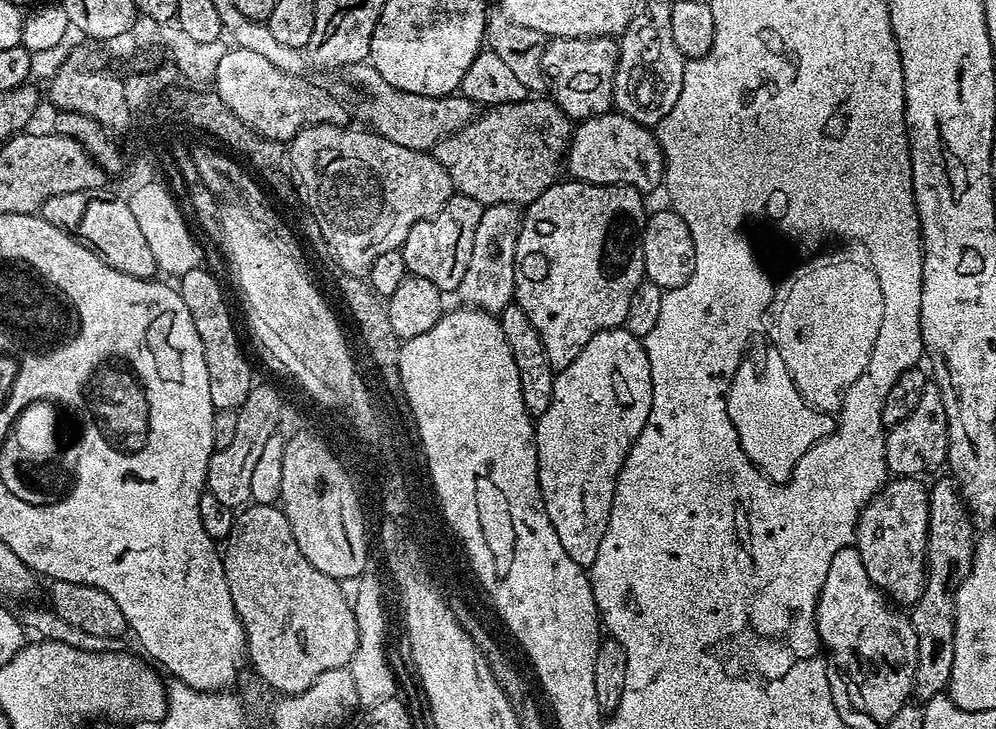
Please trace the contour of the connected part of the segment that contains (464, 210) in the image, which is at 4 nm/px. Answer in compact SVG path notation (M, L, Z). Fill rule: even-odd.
M453 194L446 206L438 210L438 214L422 222L414 222L410 234L406 234L406 242L402 249L409 273L434 282L434 286L438 286L445 294L455 293L466 275L466 266L470 266L474 233L478 230L478 222L484 209L485 205L479 204L474 198Z

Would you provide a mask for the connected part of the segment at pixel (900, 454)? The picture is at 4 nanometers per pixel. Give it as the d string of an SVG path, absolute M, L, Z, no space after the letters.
M935 382L925 383L920 391L918 406L914 406L914 410L910 410L902 422L887 429L884 457L889 473L896 478L924 478L927 472L936 472L945 467L948 459L948 423L946 406L942 406L942 394Z

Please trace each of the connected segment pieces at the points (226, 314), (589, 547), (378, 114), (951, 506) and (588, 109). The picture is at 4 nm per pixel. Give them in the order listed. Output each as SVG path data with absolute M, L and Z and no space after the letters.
M201 266L190 270L190 274L179 276L178 291L182 302L186 302L186 310L190 310L194 318L194 330L198 330L198 338L202 338L206 374L210 374L210 402L218 410L238 410L254 386L252 368L244 357L244 348L240 345L240 336L236 333L224 288L216 281L215 274L207 272L206 268Z
M623 326L602 330L582 346L582 354L570 362L560 372L556 373L554 382L554 394L550 398L550 406L535 421L536 429L536 453L538 454L538 482L540 483L540 493L544 503L544 513L550 518L554 526L554 534L558 534L558 542L562 542L562 550L578 562L586 570L591 568L594 558L598 558L598 546L602 546L602 534L606 534L606 526L610 522L610 506L614 502L614 490L616 489L616 476L622 470L626 454L630 454L630 446L638 438L642 426L646 426L646 418L650 414L652 405L652 379L650 378L650 358L646 358L646 350L641 337L630 334Z
M371 63L351 64L346 70L358 87L364 91L364 116L368 119L367 127L382 138L390 138L390 142L398 142L398 146L406 146L406 150L428 152L435 149L442 138L454 134L466 127L477 115L477 105L465 96L427 96L426 94L410 94L406 90L398 90L390 86L374 70Z
M951 479L931 485L928 493L928 541L924 555L924 589L916 604L911 605L910 619L918 640L918 658L912 690L915 699L927 702L948 691L950 674L954 670L954 617L956 617L956 588L962 586L972 565L972 553L978 539L977 529L960 490Z
M583 36L582 38L549 39L546 50L542 54L544 79L547 87L552 88L551 99L567 114L569 120L579 122L589 120L591 116L601 116L613 107L612 91L614 90L614 74L620 57L620 45L610 36Z

